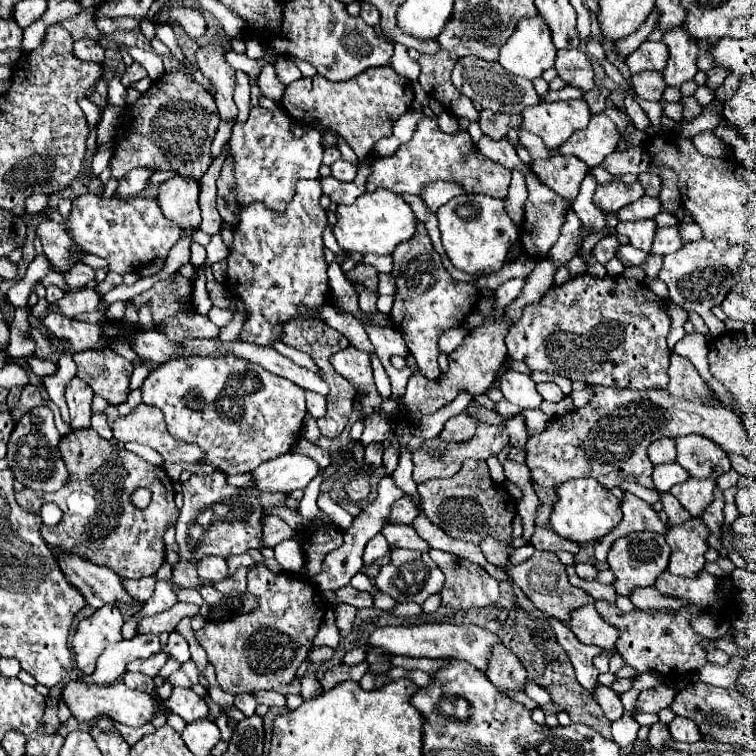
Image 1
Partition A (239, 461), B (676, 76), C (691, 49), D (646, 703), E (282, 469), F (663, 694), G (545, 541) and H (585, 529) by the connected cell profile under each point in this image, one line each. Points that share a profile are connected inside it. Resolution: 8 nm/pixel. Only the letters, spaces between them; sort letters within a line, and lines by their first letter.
A
B C
D F
E
G
H

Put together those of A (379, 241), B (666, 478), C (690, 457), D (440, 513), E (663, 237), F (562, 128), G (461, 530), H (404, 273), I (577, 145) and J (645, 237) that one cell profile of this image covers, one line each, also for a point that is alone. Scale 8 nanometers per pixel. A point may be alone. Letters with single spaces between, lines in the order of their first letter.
A
B
C
D G
E
F
H
I
J

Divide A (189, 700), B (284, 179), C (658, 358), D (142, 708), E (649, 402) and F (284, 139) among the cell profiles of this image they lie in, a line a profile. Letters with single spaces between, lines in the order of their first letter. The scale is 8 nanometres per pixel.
A
B F
C
D
E

